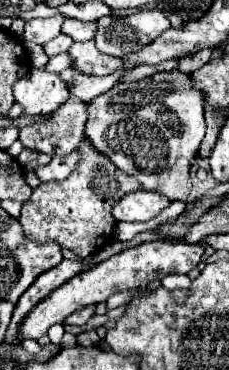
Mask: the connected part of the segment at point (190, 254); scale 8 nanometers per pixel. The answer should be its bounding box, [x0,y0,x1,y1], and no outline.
[17,240,205,340]

